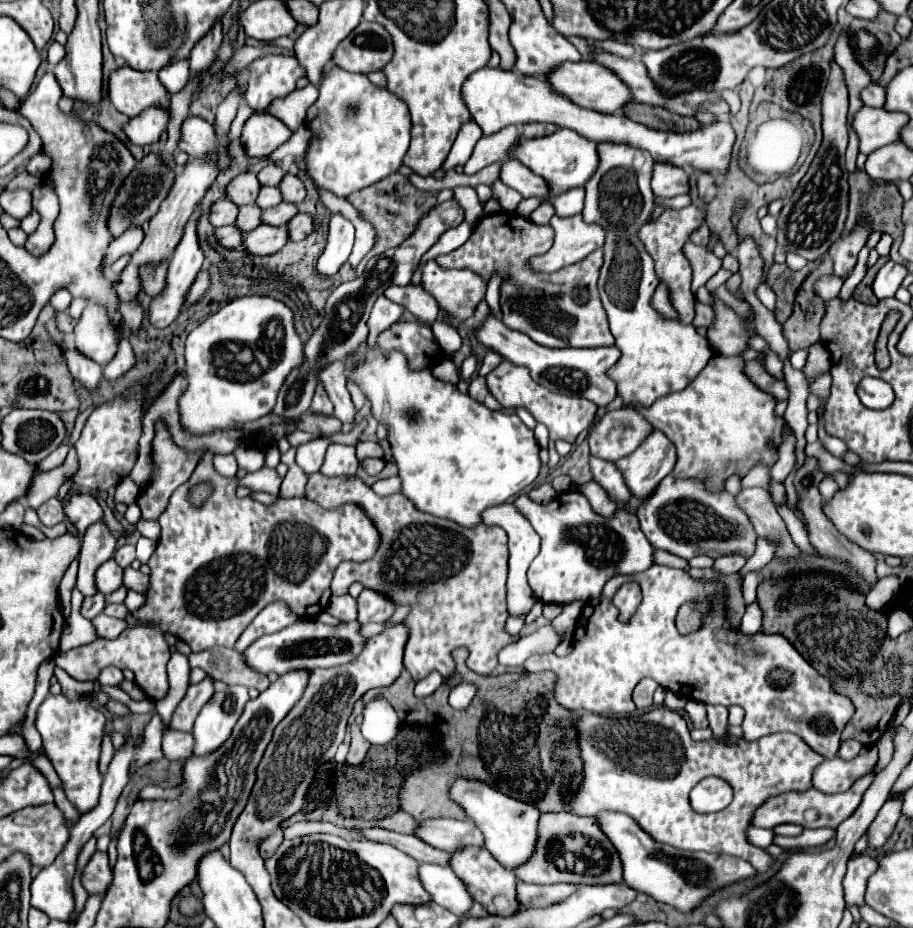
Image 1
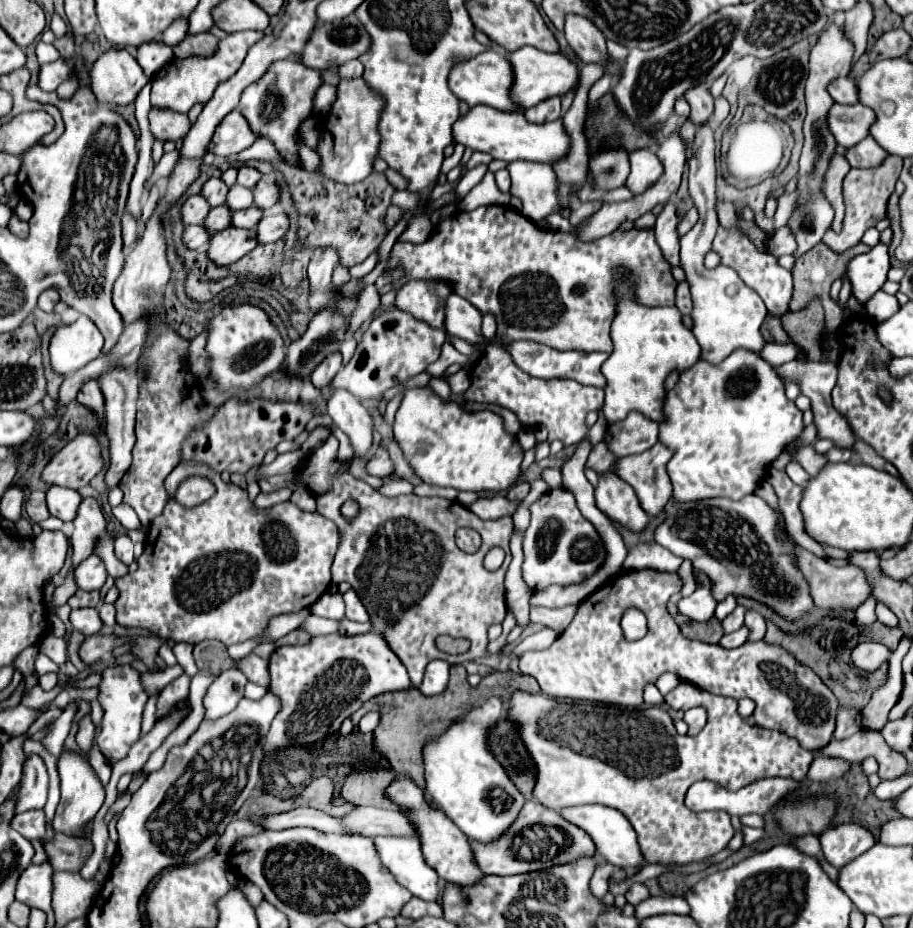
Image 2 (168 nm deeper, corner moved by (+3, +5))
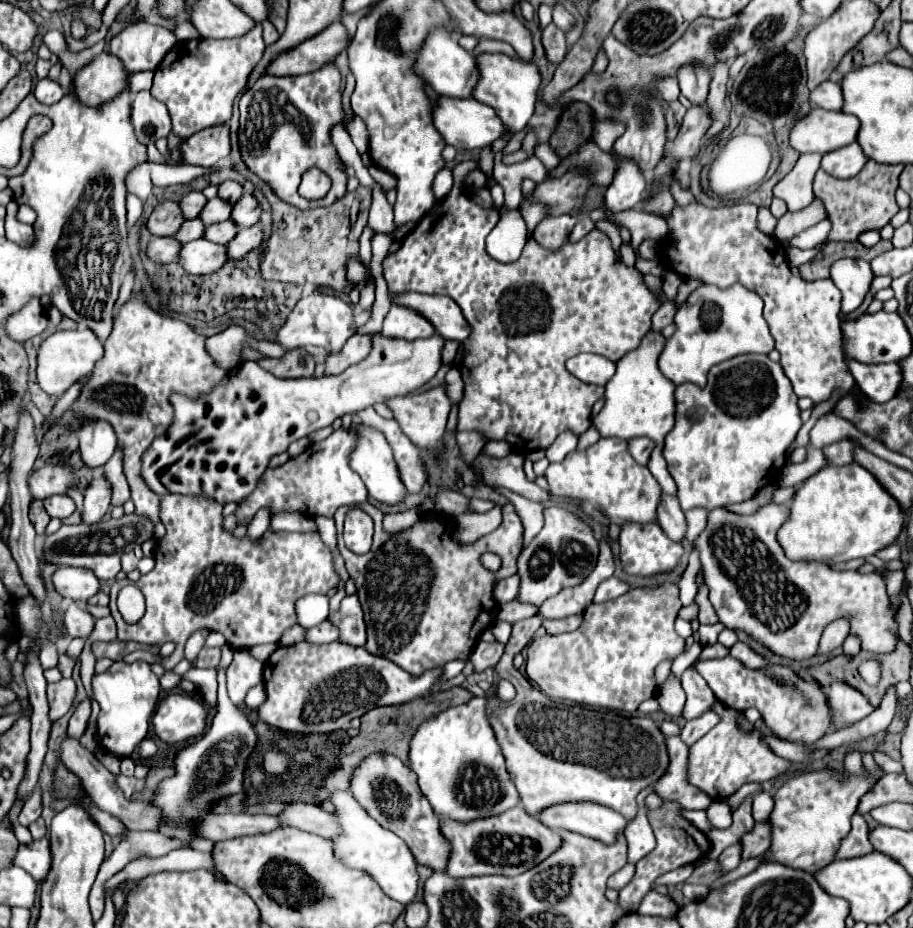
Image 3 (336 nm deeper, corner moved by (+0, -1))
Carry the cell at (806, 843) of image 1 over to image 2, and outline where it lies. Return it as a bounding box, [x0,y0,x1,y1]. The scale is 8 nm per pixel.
[743,826,765,846]

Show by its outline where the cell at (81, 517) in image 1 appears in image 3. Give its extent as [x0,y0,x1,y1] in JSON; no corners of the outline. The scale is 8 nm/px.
[44,495,74,517]

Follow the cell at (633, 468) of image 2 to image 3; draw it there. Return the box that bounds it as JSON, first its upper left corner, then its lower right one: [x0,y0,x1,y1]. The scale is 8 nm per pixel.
[658,495,686,543]

